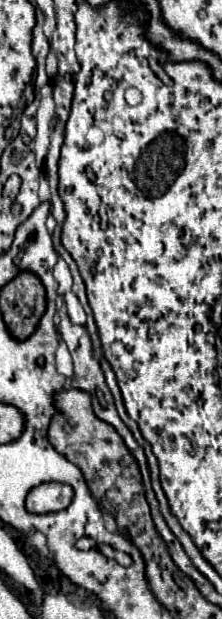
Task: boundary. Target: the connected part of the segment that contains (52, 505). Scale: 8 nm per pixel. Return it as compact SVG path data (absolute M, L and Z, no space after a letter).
M40 483L26 497L28 513L54 513L62 511L72 503L74 489L66 483Z

